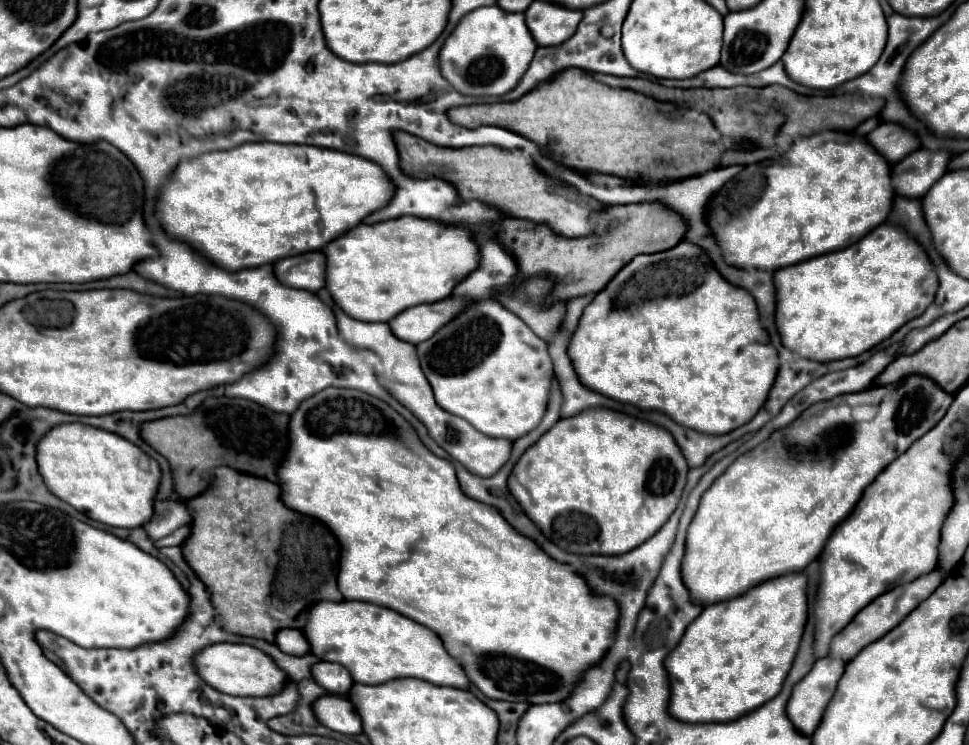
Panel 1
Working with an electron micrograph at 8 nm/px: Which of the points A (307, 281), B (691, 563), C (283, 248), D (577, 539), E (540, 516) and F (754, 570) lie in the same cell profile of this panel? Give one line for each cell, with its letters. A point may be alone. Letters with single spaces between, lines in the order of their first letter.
A
B F
C
D E

